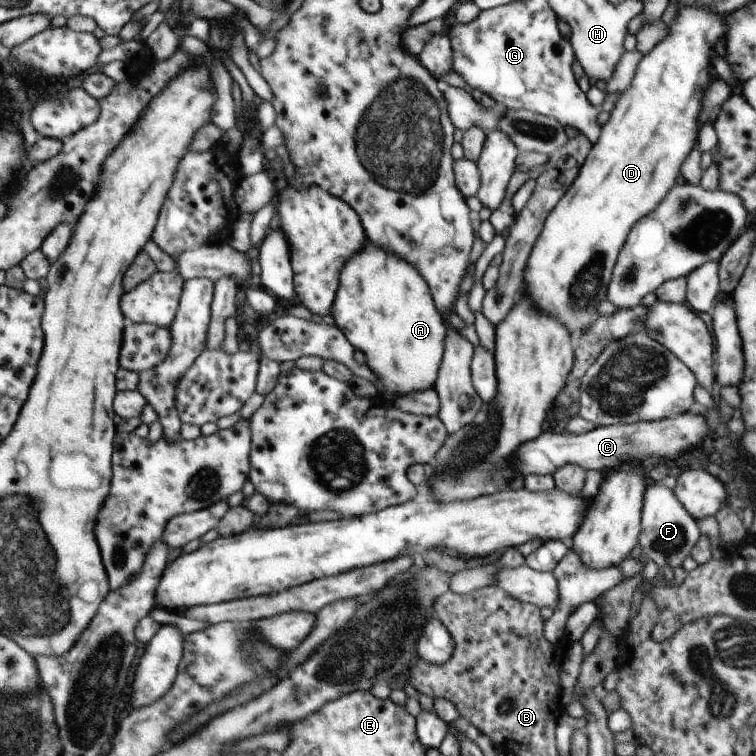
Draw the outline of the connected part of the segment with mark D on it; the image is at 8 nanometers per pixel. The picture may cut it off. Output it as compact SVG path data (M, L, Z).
M680 8L670 24L668 36L640 60L630 87L620 93L610 119L604 125L601 140L592 145L576 180L548 214L524 268L524 292L528 292L546 314L561 319L569 327L573 339L597 321L597 307L607 300L606 286L614 262L632 226L661 205L676 185L684 160L694 150L700 132L702 98L712 84L710 66L716 52L714 48L726 34L728 26L724 16L712 10Z

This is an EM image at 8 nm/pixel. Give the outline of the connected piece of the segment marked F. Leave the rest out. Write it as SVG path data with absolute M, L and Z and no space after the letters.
M662 482L646 486L644 508L642 509L642 534L641 541L644 558L656 562L662 570L673 571L681 566L697 542L702 538L700 527L693 516L686 510L684 504L674 491Z

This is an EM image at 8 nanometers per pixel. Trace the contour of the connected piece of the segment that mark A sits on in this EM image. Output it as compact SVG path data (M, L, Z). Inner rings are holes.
M367 242L340 272L331 315L350 344L365 354L383 401L413 397L436 384L448 328L413 263Z

